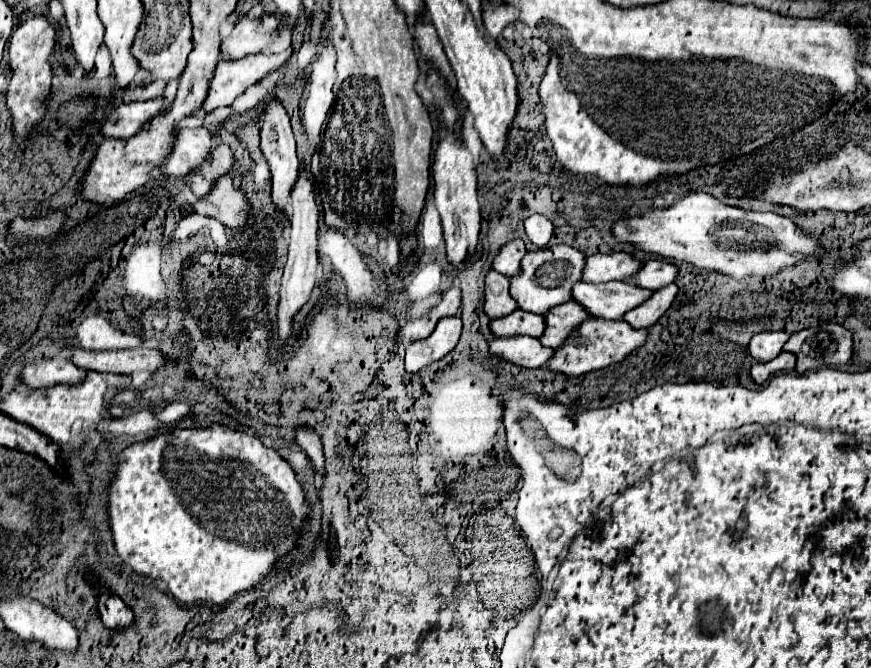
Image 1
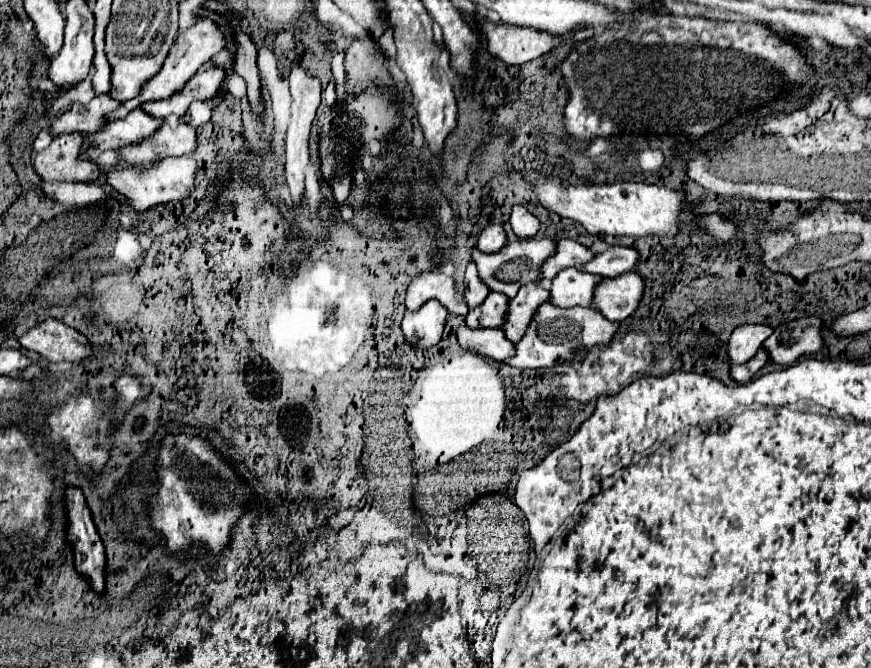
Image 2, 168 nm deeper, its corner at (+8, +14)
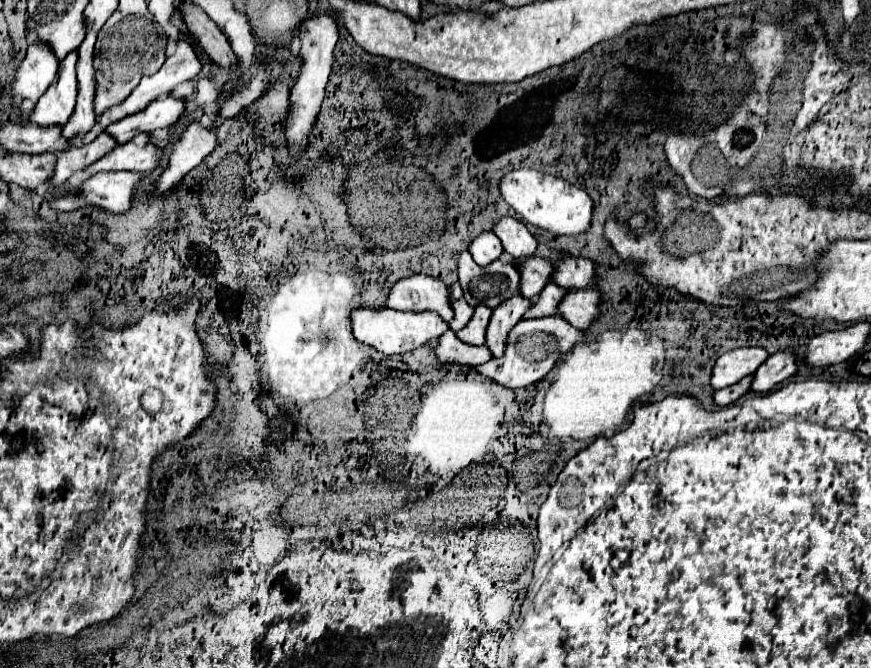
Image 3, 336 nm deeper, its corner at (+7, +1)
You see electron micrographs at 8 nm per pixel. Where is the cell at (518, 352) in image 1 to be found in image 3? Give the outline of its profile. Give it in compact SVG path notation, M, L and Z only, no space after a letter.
M446 330L434 350L438 364L458 364L458 366L478 366L482 362L490 360L490 350L486 346L470 346L458 340L458 336L452 330Z

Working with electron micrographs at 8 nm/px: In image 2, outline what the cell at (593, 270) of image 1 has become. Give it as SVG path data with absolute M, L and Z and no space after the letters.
M559 239L557 253L549 257L549 261L545 261L545 279L553 279L561 269L567 269L567 267L583 267L593 257L595 253L589 247L573 239Z

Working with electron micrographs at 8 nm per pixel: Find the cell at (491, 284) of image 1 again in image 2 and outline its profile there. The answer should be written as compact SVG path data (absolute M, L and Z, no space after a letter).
M471 261L467 265L467 271L465 271L465 301L469 305L469 309L475 309L477 305L481 305L487 297L491 289L485 287L481 281L479 281L479 273L477 273L477 267L475 263Z

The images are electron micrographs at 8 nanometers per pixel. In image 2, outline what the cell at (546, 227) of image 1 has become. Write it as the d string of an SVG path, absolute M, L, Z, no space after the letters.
M523 205L513 207L509 223L519 239L531 239L539 231L539 219L533 213L529 213Z

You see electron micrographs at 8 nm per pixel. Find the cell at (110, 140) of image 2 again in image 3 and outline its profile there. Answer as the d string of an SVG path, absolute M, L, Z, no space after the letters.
M100 134L94 142L90 142L86 146L80 146L80 148L70 146L70 148L58 152L54 174L50 176L48 184L62 186L74 172L84 170L86 166L94 164L98 158L102 158L102 154L110 152L112 148L116 148L116 142L112 138L106 138L106 134Z

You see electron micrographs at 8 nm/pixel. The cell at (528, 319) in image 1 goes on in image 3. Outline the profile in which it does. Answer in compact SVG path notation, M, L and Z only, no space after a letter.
M476 306L470 322L462 330L458 330L456 336L462 342L466 342L466 344L484 346L484 342L486 342L486 326L488 326L488 320L490 320L490 312L492 310L486 310L486 306Z

